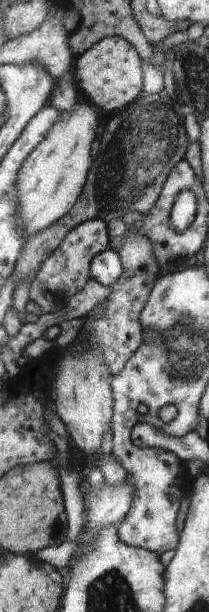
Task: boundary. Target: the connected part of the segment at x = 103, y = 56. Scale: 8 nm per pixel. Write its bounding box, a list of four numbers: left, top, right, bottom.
[76,35,142,112]

